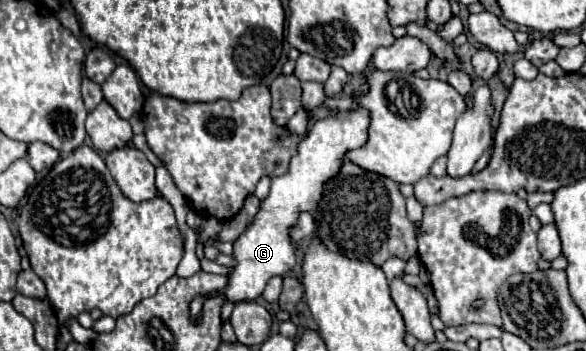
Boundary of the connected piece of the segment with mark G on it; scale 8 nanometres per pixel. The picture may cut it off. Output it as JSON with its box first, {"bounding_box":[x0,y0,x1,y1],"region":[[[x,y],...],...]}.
{"bounding_box":[228,109,368,301],"region":[[[362,109],[314,123],[312,131],[306,133],[306,137],[300,141],[298,155],[290,161],[290,171],[272,179],[270,195],[260,203],[260,211],[256,213],[254,221],[234,243],[234,257],[238,259],[238,265],[228,275],[228,301],[254,301],[264,291],[270,277],[284,275],[294,267],[294,243],[288,237],[288,229],[296,225],[296,219],[302,211],[310,211],[320,201],[322,187],[340,171],[344,153],[348,149],[360,147],[366,141],[366,129],[368,113]]]}

